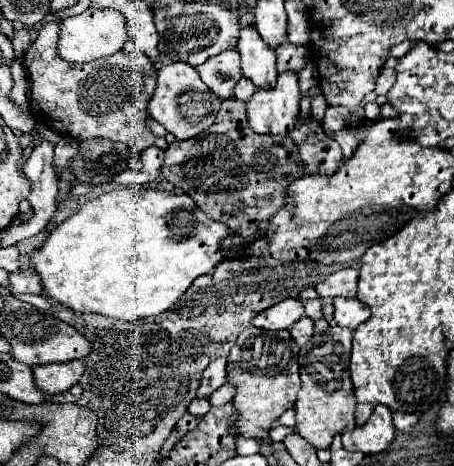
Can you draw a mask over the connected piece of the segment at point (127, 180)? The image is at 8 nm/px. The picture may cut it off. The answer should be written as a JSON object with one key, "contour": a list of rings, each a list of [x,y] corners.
{"contour":[[[125,170],[125,172],[117,174],[111,182],[115,182],[115,184],[123,184],[123,186],[141,186],[141,184],[151,182],[151,176],[149,176],[149,174],[145,174],[145,172]]]}

